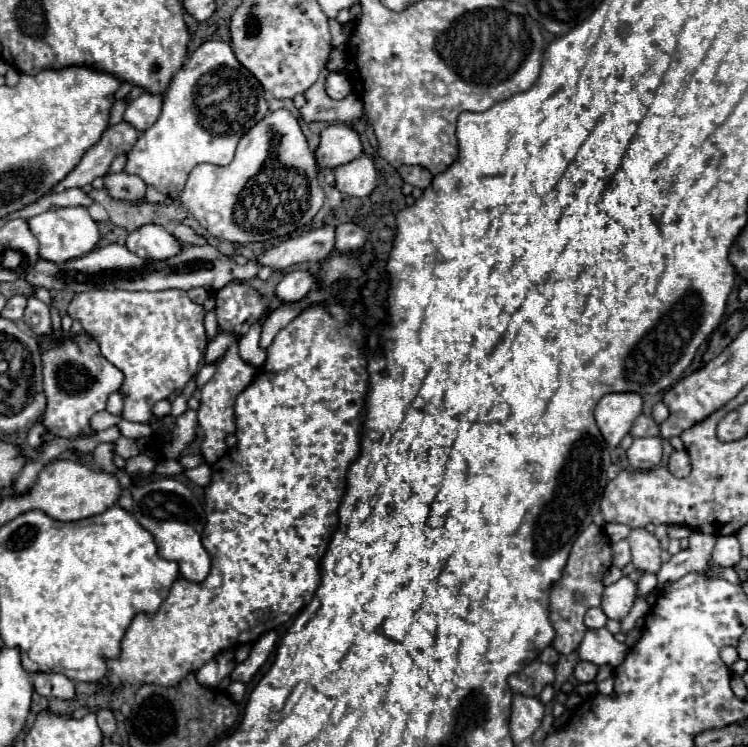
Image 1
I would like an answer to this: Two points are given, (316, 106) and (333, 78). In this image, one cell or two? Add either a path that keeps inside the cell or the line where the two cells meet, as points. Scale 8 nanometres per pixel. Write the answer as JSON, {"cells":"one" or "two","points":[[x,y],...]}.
{"cells":"two","points":[[323,82],[324,91],[333,100],[342,100],[353,92]]}

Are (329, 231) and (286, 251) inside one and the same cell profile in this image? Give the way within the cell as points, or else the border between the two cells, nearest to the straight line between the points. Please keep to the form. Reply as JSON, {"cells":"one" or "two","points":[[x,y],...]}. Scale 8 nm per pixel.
{"cells":"one","points":[[308,240]]}

